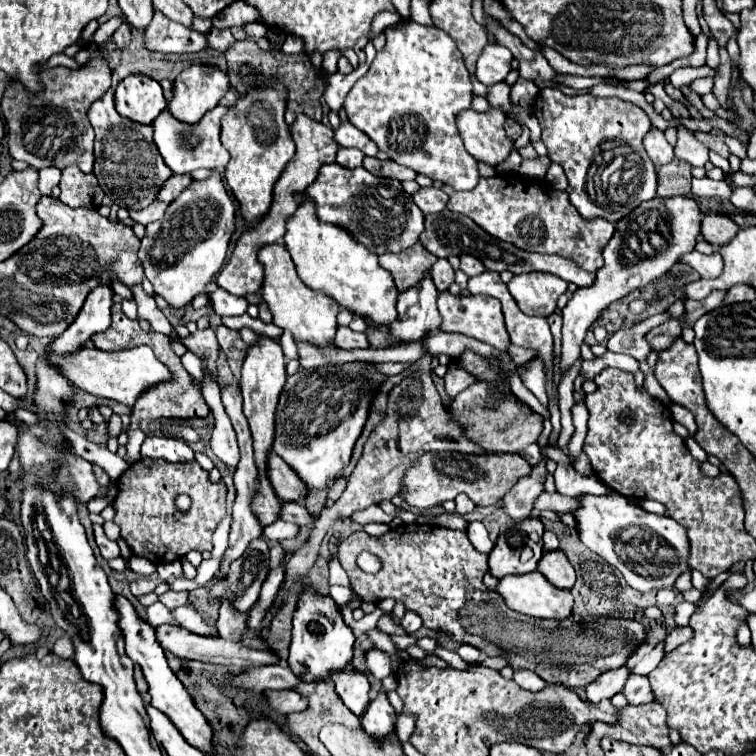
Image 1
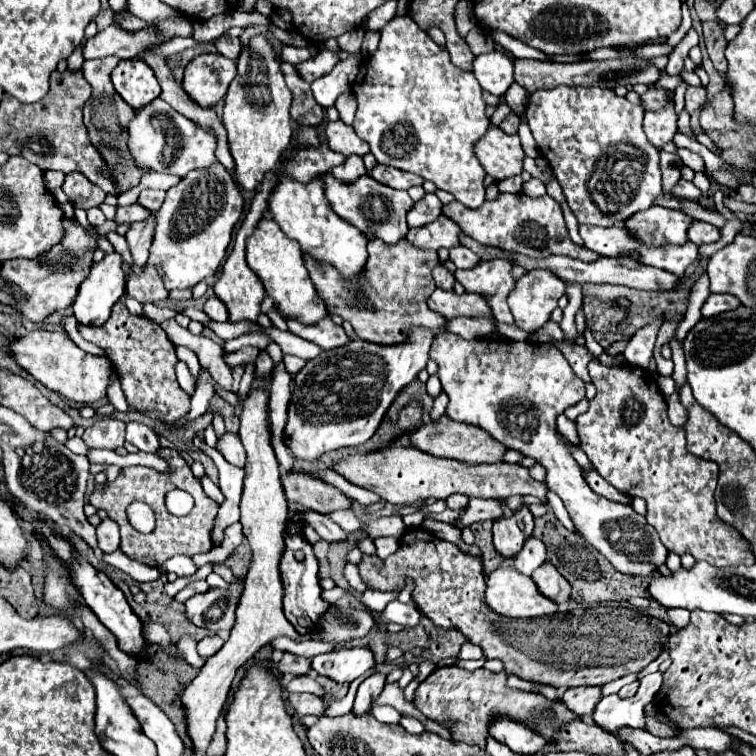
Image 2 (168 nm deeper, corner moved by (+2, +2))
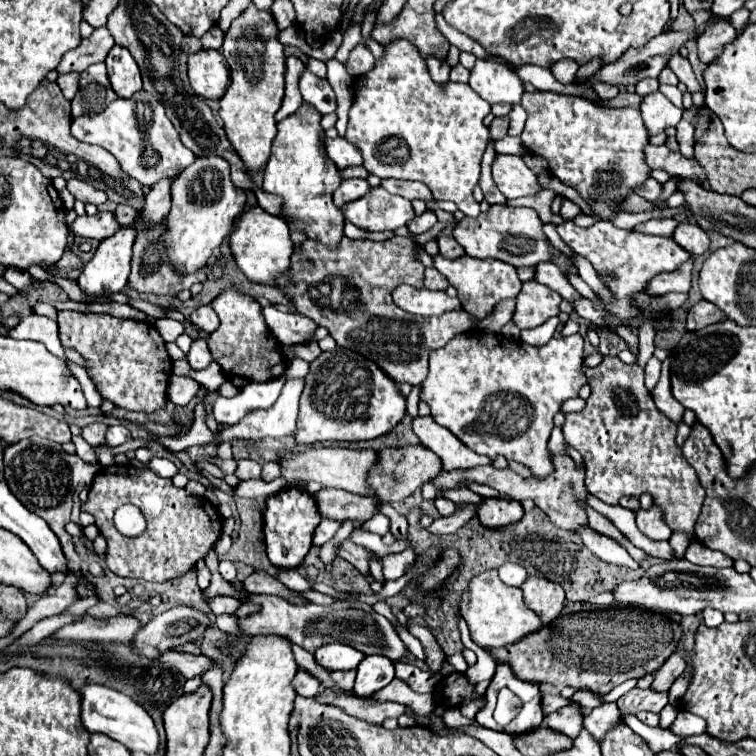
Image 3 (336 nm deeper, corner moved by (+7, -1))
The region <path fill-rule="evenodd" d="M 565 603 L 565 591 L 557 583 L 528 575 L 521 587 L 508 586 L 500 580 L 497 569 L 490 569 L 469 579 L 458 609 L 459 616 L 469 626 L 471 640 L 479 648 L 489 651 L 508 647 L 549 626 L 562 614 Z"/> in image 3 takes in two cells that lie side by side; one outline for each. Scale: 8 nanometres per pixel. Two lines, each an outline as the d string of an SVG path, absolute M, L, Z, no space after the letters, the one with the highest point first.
M497 569L484 570L469 579L458 609L459 616L462 616L469 626L471 640L486 651L508 647L542 628L537 614L525 605L521 588L502 582Z
M528 575L520 588L525 605L537 614L542 627L549 626L562 614L567 601L561 585L545 578Z

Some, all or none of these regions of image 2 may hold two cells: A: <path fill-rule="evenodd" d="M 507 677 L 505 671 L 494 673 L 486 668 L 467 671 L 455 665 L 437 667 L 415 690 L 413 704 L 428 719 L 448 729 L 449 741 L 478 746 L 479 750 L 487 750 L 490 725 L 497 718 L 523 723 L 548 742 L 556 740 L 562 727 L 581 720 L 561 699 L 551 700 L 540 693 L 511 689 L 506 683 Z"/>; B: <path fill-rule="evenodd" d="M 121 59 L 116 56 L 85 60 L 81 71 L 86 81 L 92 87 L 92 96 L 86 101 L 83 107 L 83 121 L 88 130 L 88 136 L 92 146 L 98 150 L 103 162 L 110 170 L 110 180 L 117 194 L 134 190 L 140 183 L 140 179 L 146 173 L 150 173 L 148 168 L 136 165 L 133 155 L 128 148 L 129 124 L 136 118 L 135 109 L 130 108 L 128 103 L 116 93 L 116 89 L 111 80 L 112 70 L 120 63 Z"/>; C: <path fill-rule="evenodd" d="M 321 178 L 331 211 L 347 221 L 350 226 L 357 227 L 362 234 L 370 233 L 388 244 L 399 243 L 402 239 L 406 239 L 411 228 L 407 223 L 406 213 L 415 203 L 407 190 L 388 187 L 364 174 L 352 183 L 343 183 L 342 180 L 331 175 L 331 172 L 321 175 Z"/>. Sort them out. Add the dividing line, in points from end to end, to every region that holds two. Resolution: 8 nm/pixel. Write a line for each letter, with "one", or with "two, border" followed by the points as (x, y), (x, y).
A: one
B: one
C: one

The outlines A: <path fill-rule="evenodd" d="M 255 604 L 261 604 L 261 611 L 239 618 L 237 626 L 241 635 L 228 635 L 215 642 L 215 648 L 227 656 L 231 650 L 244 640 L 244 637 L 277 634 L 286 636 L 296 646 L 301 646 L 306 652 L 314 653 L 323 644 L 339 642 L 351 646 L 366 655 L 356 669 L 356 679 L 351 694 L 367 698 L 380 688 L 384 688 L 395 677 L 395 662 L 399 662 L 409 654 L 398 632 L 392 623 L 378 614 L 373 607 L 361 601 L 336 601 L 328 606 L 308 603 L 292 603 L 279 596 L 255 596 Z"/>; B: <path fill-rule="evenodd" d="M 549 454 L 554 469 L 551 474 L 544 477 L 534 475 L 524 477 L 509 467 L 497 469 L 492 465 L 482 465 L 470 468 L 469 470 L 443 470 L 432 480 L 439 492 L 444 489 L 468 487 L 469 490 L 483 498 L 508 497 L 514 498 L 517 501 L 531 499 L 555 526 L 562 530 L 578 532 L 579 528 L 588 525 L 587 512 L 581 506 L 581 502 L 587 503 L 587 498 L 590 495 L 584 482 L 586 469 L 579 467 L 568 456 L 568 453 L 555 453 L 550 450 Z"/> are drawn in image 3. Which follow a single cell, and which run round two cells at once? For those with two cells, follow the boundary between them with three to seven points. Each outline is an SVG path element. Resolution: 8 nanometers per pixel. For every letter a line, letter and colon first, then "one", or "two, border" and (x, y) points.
A: two, border (366, 655), (384, 655), (394, 662)
B: two, border (467, 486), (472, 481), (490, 485), (501, 496)

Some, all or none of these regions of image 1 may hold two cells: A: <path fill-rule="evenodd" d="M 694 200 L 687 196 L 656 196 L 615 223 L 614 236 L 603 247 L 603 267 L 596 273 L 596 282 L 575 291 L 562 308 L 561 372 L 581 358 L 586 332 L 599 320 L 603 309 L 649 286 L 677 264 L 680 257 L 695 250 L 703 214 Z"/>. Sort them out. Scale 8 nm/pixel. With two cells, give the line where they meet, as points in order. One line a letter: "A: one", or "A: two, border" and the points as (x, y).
A: one

